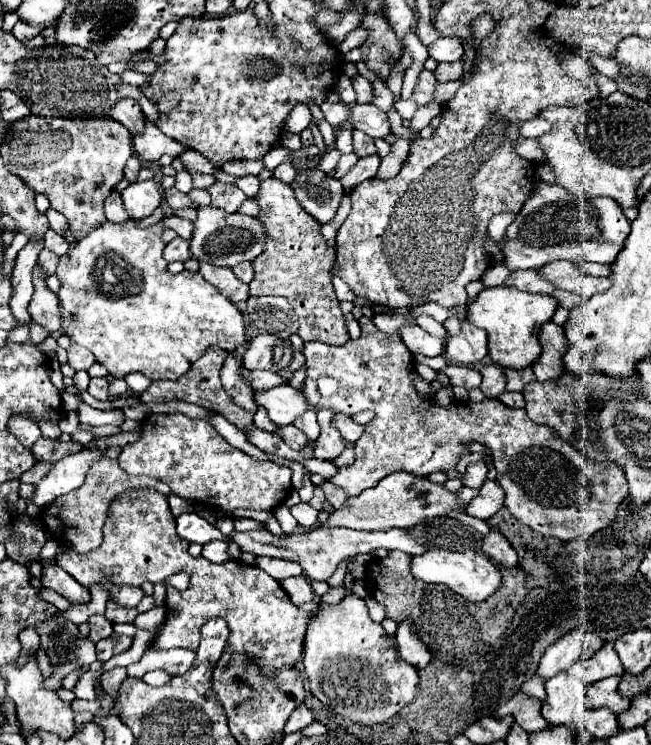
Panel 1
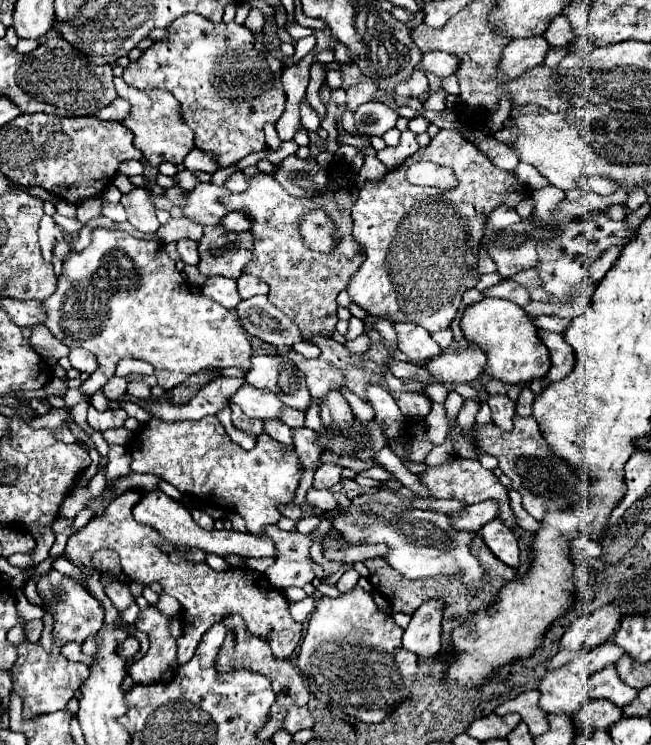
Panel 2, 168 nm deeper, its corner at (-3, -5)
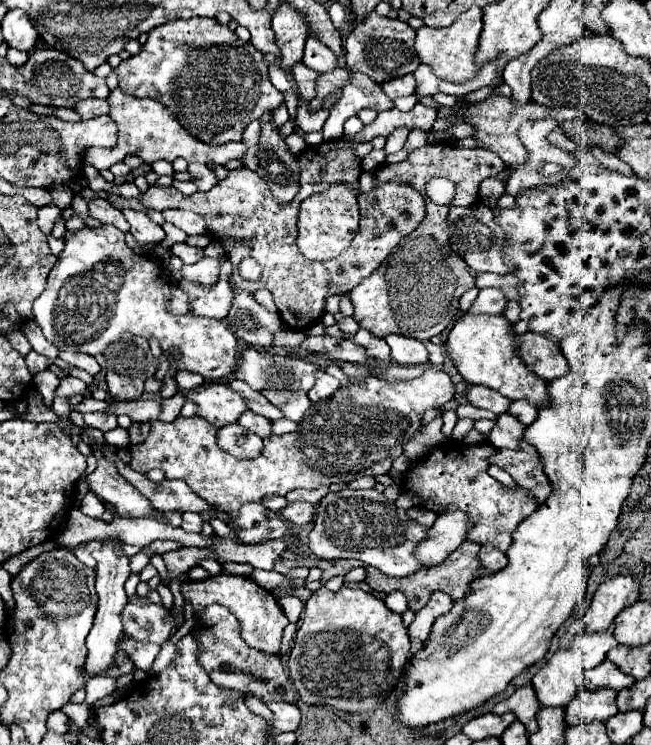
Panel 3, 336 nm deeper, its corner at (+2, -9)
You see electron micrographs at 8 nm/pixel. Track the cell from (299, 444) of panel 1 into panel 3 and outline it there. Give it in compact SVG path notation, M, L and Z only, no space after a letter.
M246 411L246 413L238 419L238 423L240 423L242 427L250 429L252 433L260 435L262 439L266 439L266 437L272 435L272 423L270 423L266 417L256 415L256 413L252 413L252 411Z

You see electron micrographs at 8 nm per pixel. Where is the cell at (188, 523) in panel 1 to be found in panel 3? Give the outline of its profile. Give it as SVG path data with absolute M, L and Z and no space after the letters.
M182 513L182 529L190 533L200 533L202 531L202 517L198 513Z

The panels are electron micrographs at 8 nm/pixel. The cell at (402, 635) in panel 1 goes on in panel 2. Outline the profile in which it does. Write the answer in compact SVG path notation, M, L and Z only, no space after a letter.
M443 599L425 601L411 617L403 635L403 647L423 657L435 657L441 651L441 619Z

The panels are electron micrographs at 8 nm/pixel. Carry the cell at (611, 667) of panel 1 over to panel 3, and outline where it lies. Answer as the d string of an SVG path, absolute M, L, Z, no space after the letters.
M610 631L604 633L580 633L574 643L572 649L578 649L578 653L582 653L582 669L594 669L596 665L600 665L606 659L606 653L610 649L614 649L618 643L614 639L614 635Z

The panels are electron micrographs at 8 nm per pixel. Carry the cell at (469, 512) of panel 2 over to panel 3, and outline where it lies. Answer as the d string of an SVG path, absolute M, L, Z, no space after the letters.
M462 511L438 515L432 529L428 531L428 539L424 539L418 545L416 557L426 567L442 563L448 557L448 553L452 553L466 539L466 531L470 527L468 519L468 513Z

